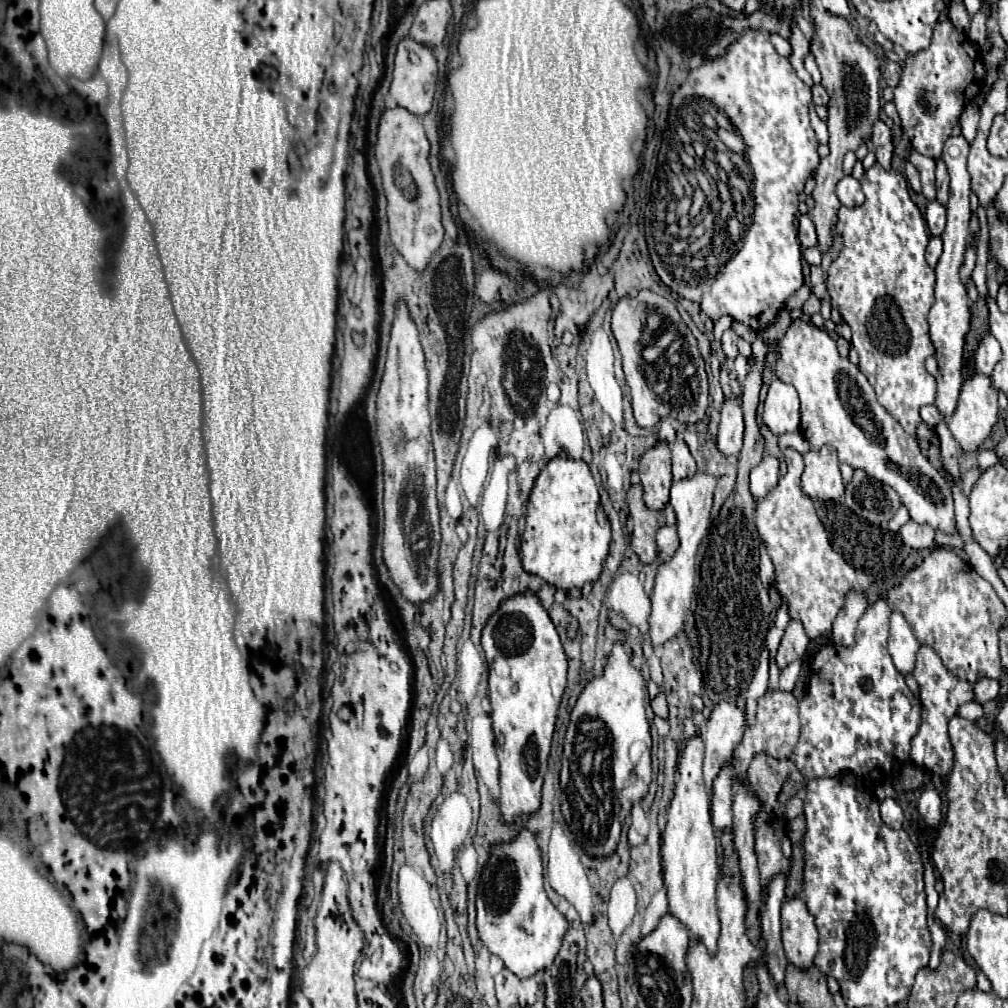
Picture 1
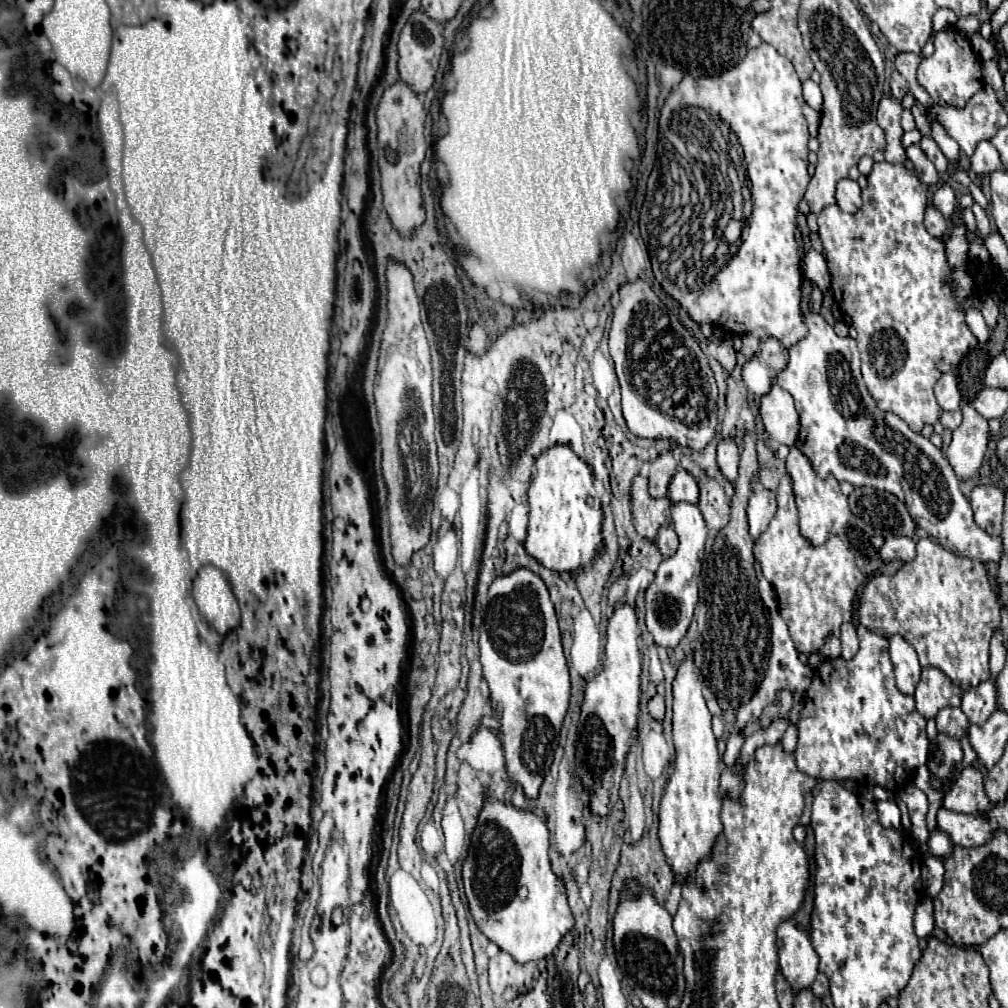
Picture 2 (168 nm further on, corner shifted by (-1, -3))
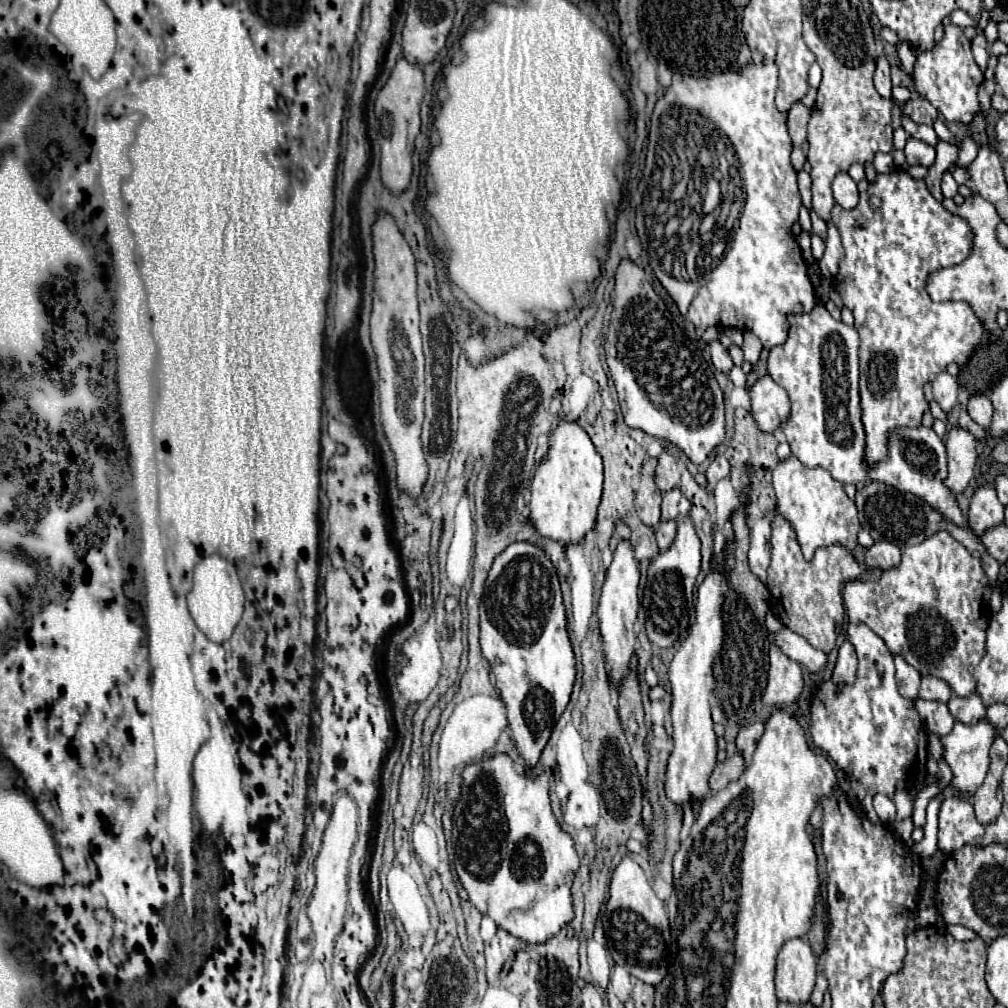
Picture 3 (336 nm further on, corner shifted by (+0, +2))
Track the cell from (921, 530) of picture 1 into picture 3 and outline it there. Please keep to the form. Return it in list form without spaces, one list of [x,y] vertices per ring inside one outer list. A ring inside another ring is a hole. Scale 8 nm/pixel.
[[[875,542],[867,554],[865,554],[865,566],[867,568],[881,568],[889,570],[895,568],[901,562],[901,548],[891,542]]]

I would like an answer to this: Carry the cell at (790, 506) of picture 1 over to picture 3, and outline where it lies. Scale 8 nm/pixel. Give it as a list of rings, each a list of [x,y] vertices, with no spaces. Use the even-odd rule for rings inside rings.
[[[779,512],[773,516],[773,534],[771,534],[771,564],[769,564],[767,588],[771,592],[771,610],[781,616],[783,624],[795,634],[803,636],[811,646],[831,652],[835,648],[837,632],[835,628],[843,622],[843,584],[857,580],[861,568],[853,558],[851,550],[841,544],[819,548],[813,560],[805,560],[795,536],[795,530]]]

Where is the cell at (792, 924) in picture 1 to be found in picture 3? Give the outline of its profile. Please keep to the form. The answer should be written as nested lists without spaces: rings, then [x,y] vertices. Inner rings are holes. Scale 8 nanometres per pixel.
[[[791,938],[783,944],[777,956],[775,986],[777,998],[787,1002],[807,1002],[815,986],[817,962],[811,946],[801,938]]]

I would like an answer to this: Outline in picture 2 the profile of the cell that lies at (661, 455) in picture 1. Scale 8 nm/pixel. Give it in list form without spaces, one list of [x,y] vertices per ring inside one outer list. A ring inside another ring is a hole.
[[[672,453],[660,455],[650,463],[650,495],[652,497],[666,497],[668,483],[678,469],[678,461]]]

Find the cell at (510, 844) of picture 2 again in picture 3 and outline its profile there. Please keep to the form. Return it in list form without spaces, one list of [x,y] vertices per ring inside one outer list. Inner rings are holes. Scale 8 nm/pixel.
[[[497,754],[465,766],[463,782],[461,800],[457,802],[453,816],[453,850],[455,870],[469,894],[469,900],[483,916],[489,916],[497,928],[523,942],[543,944],[551,940],[575,916],[571,884],[579,868],[579,856],[571,836],[559,828],[551,812],[547,776],[541,774],[537,778],[529,778],[525,774],[517,774],[511,758],[507,754]]]

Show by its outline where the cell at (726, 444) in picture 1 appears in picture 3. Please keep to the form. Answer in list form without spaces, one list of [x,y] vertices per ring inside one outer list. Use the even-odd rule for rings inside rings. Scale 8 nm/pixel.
[[[717,454],[717,456],[715,456],[715,460],[713,460],[713,462],[709,464],[709,468],[707,468],[709,490],[713,490],[713,486],[715,486],[719,480],[727,478],[727,476],[729,476],[729,472],[731,472],[729,460],[727,460],[723,454]]]

